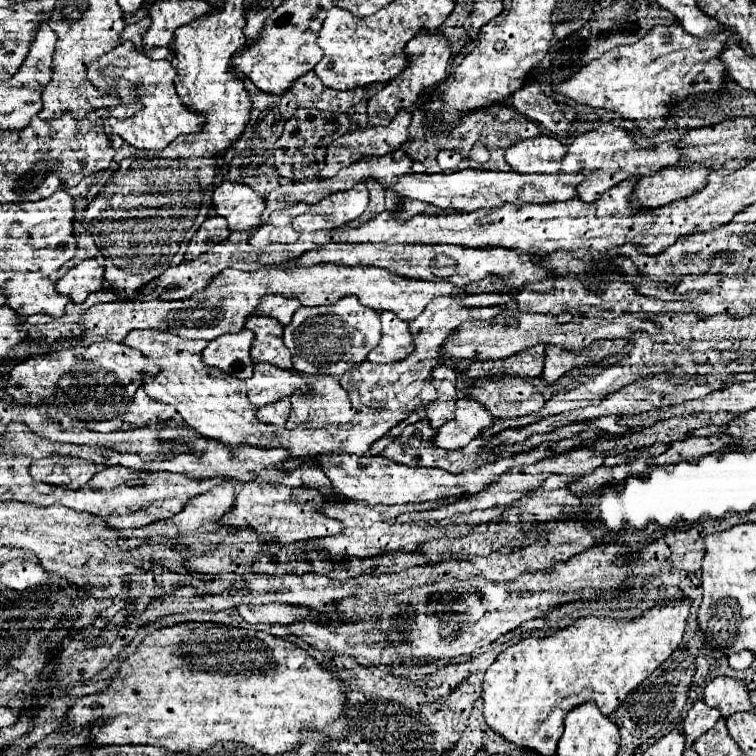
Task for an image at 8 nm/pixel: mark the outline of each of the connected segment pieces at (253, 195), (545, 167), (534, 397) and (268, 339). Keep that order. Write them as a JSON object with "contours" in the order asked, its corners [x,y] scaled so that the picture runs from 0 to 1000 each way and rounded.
{"contours":[[[[294,239],[283,247],[283,274],[286,284],[302,292],[304,306],[323,306],[344,298],[349,263],[331,245]]],[[[714,179],[672,194],[669,213],[685,229],[738,229],[749,192],[733,179]]],[[[673,496],[640,501],[619,522],[657,553],[712,546],[722,532],[696,503]]],[[[333,417],[333,419],[328,419],[323,433],[336,438],[336,443],[339,443],[336,456],[333,456],[336,480],[349,478],[349,480],[360,480],[370,488],[386,488],[384,464],[373,454],[373,440],[376,440],[373,427],[368,427],[360,419]]]]}

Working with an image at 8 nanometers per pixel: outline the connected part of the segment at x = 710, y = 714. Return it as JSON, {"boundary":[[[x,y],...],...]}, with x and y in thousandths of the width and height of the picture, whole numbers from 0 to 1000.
{"boundary":[[[921,927],[902,956],[902,967],[907,970],[910,983],[918,983],[926,975],[926,970],[934,970],[950,951],[952,951],[950,935],[939,935],[931,933],[931,927]]]}

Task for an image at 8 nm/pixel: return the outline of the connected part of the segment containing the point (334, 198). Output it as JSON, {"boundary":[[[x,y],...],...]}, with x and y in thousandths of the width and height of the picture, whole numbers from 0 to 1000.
{"boundary":[[[476,239],[460,253],[444,253],[418,271],[410,274],[407,282],[389,287],[386,298],[392,306],[423,306],[423,303],[444,303],[455,295],[476,287],[487,274],[487,250],[484,242]]]}

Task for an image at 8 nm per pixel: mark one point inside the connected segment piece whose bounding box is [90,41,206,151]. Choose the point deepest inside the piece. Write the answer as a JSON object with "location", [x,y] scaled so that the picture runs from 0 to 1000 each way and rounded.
{"location":[217,155]}

